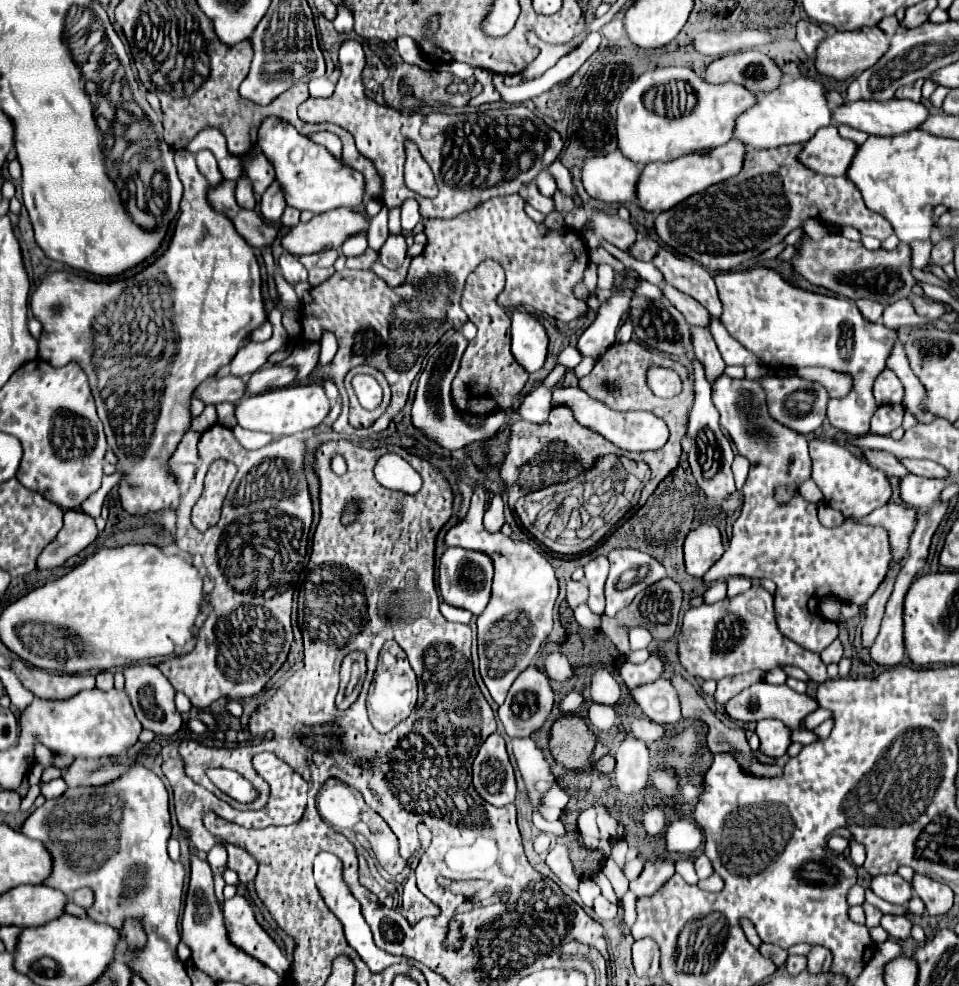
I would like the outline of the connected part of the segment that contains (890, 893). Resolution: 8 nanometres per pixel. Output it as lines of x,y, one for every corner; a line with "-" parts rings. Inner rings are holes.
878,874
872,876
870,888
876,896
890,904
908,904
912,898
912,886
898,874

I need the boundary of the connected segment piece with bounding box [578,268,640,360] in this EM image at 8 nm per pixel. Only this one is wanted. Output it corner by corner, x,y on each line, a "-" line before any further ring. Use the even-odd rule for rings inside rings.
626,268
626,278
620,288
612,292
612,296
598,308
596,320
584,330
584,334
578,338
578,350
582,356
598,358
608,346
616,342
614,334
620,326
622,316
630,310
630,300
640,284
638,272
632,268

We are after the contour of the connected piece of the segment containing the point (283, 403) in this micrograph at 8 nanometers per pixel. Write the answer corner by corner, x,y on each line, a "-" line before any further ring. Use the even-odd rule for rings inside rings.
320,384
286,386
286,388
258,394
258,396
244,396
236,404
236,420
238,420
238,426
246,430
268,432
274,436
282,436
282,434
290,436
290,434
298,434
298,432
316,428
328,416
328,410
330,410
330,404

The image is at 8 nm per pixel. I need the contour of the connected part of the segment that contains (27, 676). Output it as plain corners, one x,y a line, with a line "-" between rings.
16,660
12,670
20,682
38,698
70,698
80,690
94,686
92,674
54,674
28,666
22,660

